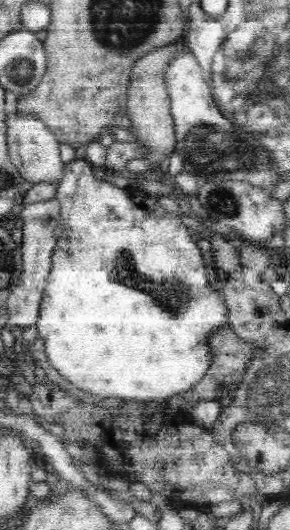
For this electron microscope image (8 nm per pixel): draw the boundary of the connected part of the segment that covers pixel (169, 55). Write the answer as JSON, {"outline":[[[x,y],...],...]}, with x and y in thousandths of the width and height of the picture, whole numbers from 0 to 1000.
{"outline":[[[634,68],[600,72],[597,77],[486,108],[459,125],[459,138],[448,142],[455,151],[445,158],[434,200],[455,215],[455,228],[469,234],[455,247],[469,253],[472,266],[555,285],[514,300],[524,317],[566,319],[579,294],[600,285],[607,274],[607,228],[593,219],[576,142],[593,115],[624,108],[624,100],[638,100],[641,92]]]}

